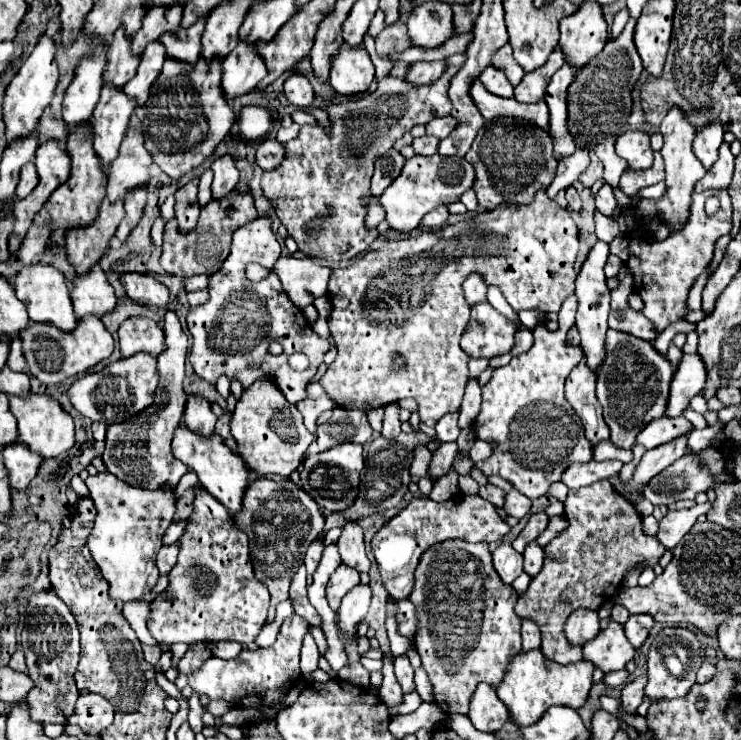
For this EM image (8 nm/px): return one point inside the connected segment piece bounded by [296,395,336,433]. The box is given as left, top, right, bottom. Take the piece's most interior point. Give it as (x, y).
(310, 408)

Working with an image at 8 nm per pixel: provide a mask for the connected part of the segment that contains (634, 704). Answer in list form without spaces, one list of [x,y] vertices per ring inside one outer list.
[[[640,675],[640,677],[636,677],[634,681],[630,681],[630,683],[626,683],[626,685],[622,687],[620,701],[622,701],[622,705],[624,705],[626,711],[636,713],[638,705],[640,705],[642,699],[644,699],[644,685],[646,685],[646,679],[648,679],[646,675]]]

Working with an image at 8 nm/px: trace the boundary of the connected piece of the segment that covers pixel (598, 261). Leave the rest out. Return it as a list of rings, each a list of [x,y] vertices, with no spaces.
[[[596,241],[596,245],[590,249],[578,277],[576,277],[576,297],[578,297],[578,313],[576,313],[576,327],[580,331],[580,347],[586,353],[588,367],[596,371],[604,357],[604,339],[606,339],[606,329],[608,329],[608,311],[610,311],[610,289],[606,287],[606,277],[604,277],[604,265],[606,257],[610,253],[610,245],[604,241]]]

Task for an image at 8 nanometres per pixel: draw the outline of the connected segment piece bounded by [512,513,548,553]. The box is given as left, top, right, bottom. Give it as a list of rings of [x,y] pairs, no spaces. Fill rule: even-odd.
[[[532,513],[530,519],[528,519],[528,523],[526,523],[526,527],[522,529],[522,533],[514,539],[512,547],[522,553],[524,547],[526,547],[526,543],[530,543],[532,539],[536,539],[546,529],[546,525],[548,525],[548,515],[546,513]]]

